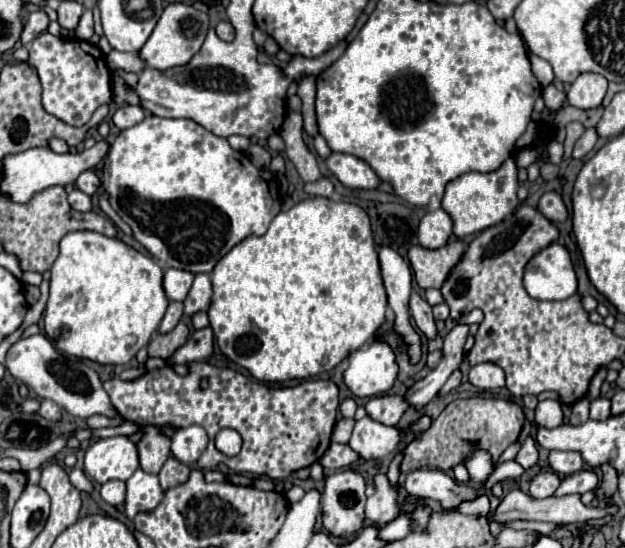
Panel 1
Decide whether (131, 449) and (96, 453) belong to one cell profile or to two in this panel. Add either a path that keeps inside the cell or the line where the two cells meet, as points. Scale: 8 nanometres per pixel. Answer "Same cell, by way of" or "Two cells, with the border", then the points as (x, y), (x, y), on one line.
Same cell, by way of (111, 442)

